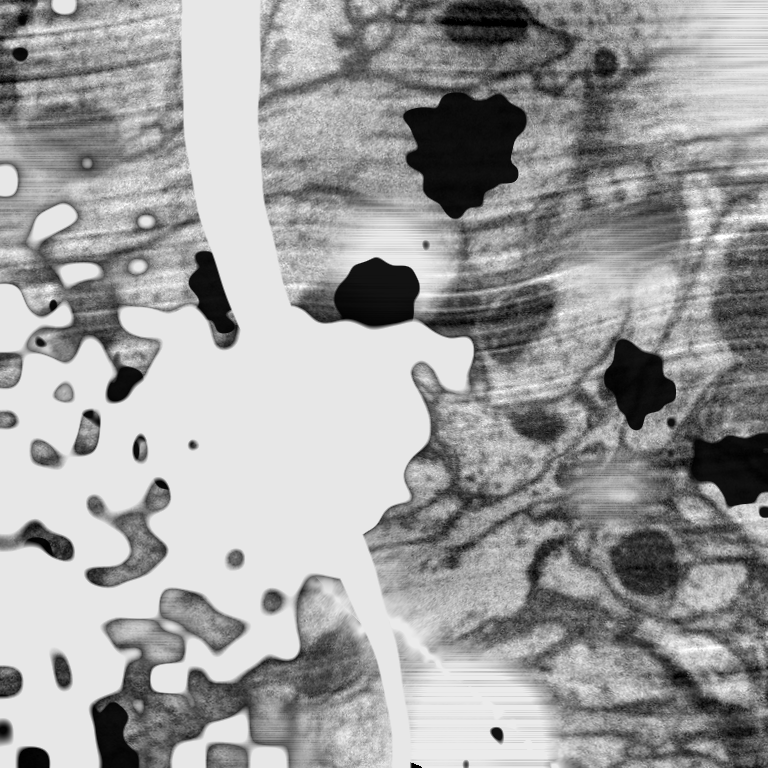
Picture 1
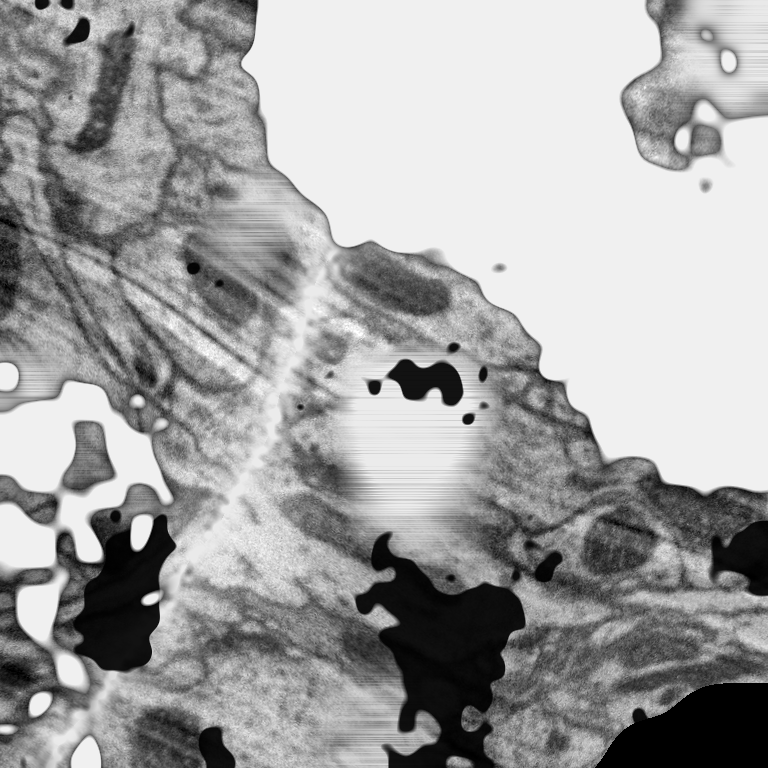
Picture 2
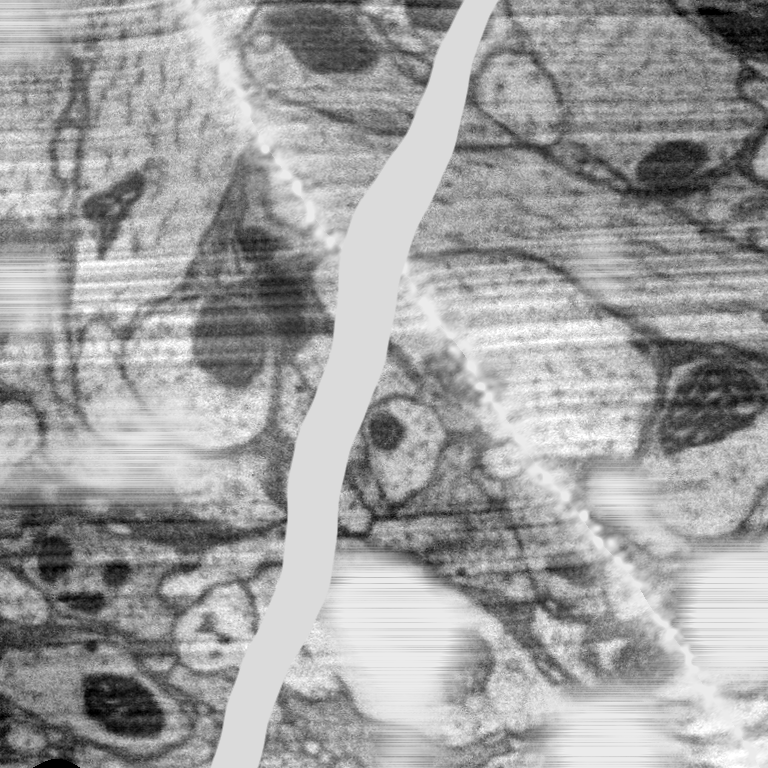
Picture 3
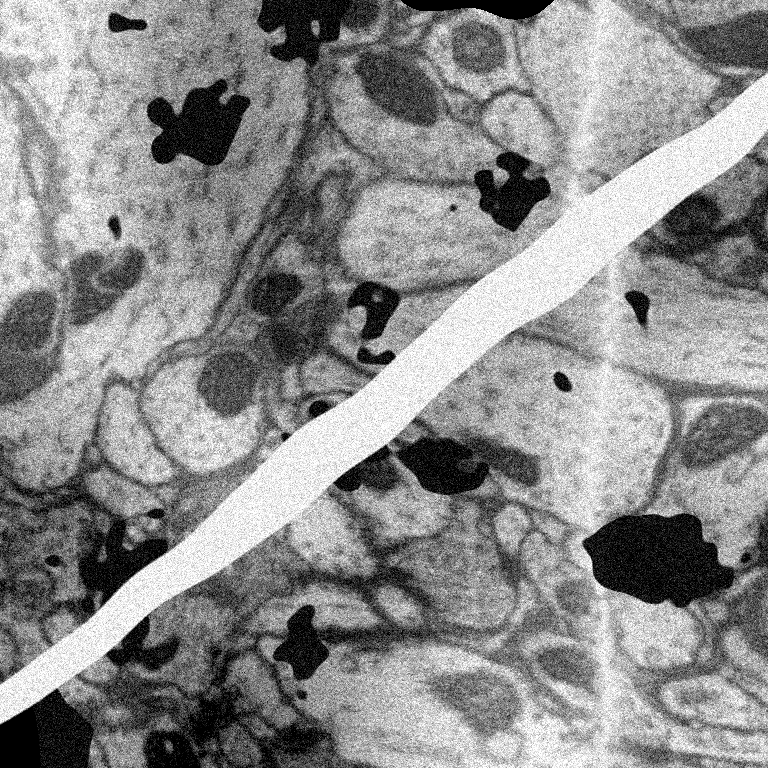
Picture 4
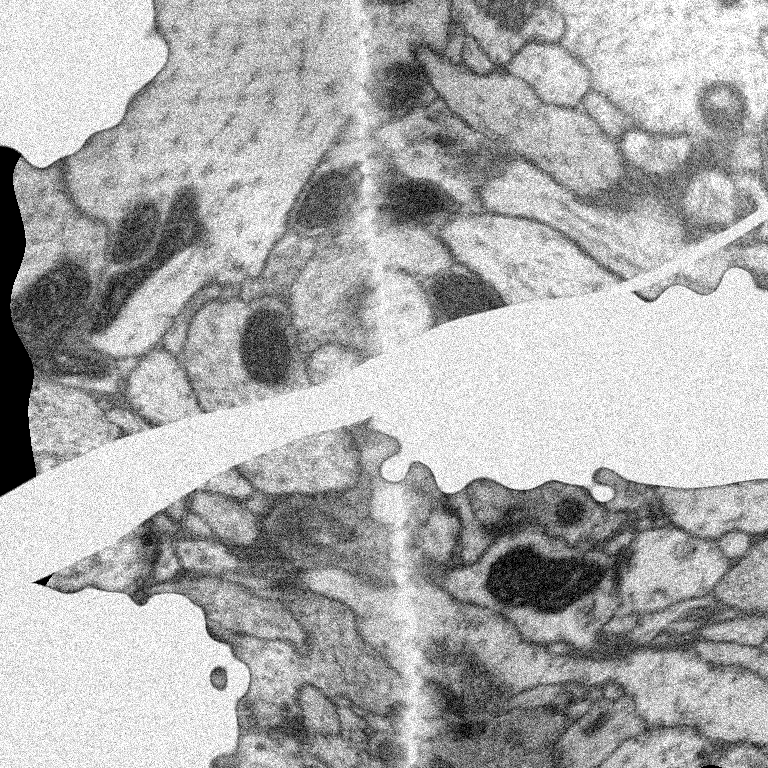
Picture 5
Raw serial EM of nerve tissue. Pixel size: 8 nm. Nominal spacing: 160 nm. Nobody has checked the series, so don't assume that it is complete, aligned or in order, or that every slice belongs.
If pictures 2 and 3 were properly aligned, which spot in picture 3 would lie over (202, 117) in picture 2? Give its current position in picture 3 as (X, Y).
(239, 166)

